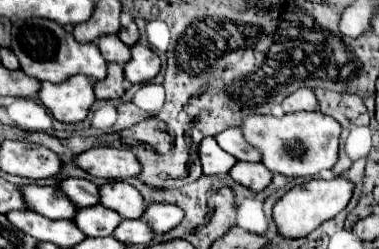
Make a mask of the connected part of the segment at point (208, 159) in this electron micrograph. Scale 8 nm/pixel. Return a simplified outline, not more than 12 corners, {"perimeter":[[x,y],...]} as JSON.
{"perimeter":[[213,137],[201,141],[205,175],[227,173],[237,163]]}

